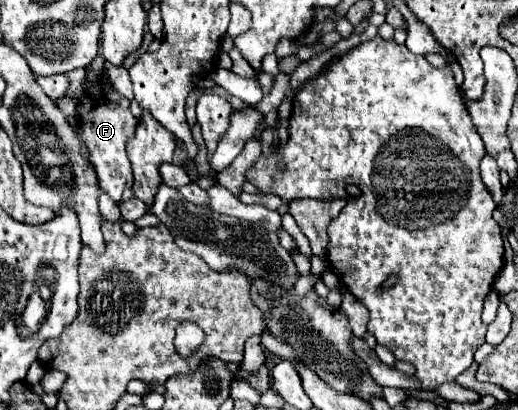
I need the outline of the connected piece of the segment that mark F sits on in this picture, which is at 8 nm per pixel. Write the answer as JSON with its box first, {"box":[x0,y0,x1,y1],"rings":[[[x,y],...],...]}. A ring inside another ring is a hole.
{"box":[66,69,138,203],"rings":[[[88,69],[70,71],[66,73],[66,77],[70,81],[68,99],[72,99],[78,105],[76,121],[80,127],[80,137],[88,147],[90,161],[98,175],[98,183],[106,195],[110,195],[116,203],[120,203],[122,191],[132,187],[132,167],[126,155],[126,143],[128,139],[132,139],[138,127],[136,117],[130,113],[130,101],[112,87],[112,83],[106,79],[104,73],[100,73],[94,81],[88,77]]]}

